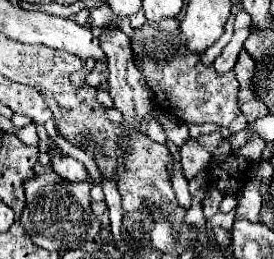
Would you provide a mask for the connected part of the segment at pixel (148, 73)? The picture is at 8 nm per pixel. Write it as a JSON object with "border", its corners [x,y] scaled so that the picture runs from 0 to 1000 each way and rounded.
{"border":[[[602,73],[566,89],[529,89],[522,104],[493,112],[478,143],[485,212],[515,236],[515,290],[544,328],[544,351],[573,375],[573,405],[653,452],[682,483],[741,483],[785,475],[799,490],[836,490],[836,475],[880,436],[865,413],[865,359],[872,320],[858,282],[792,290],[777,251],[741,251],[734,212],[690,205],[675,189],[675,135],[653,112],[646,73]]]}

